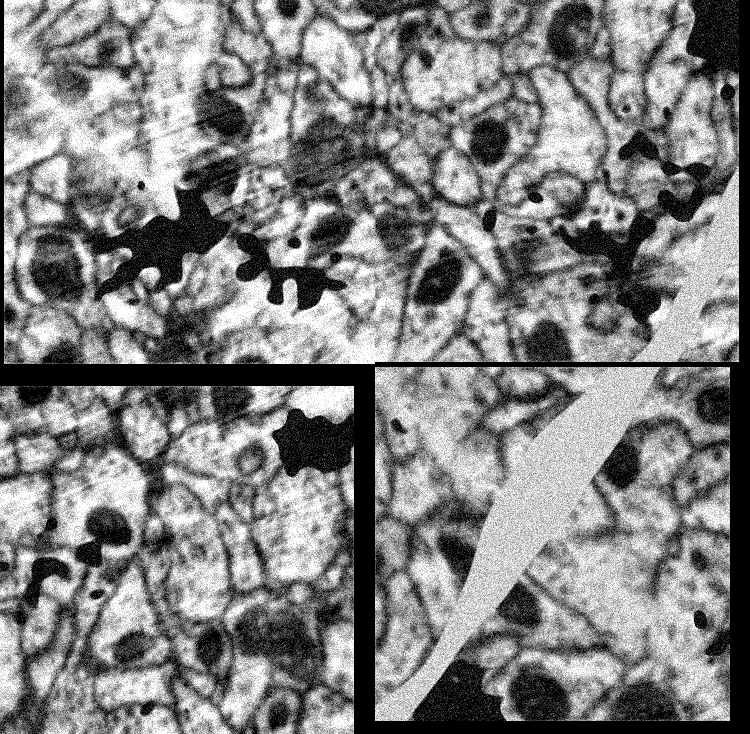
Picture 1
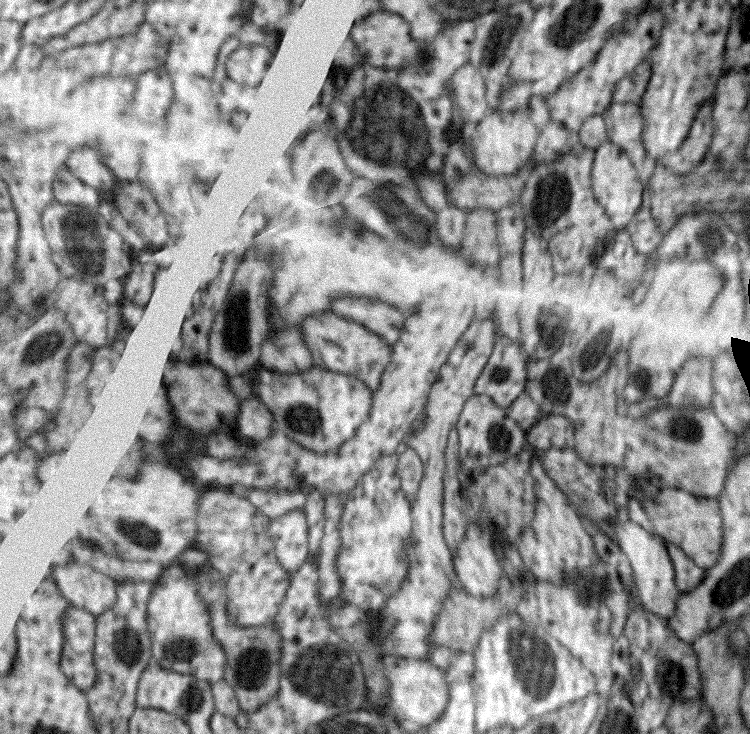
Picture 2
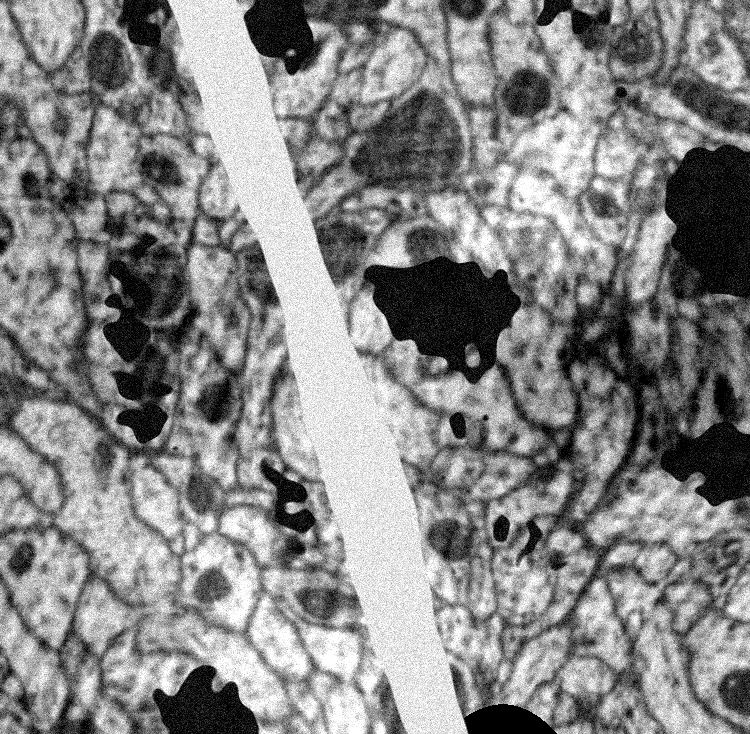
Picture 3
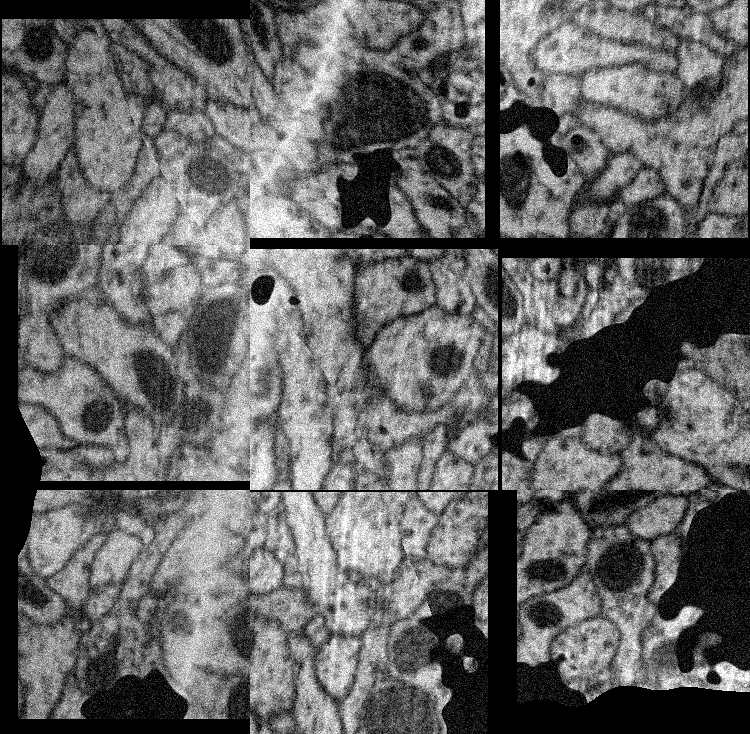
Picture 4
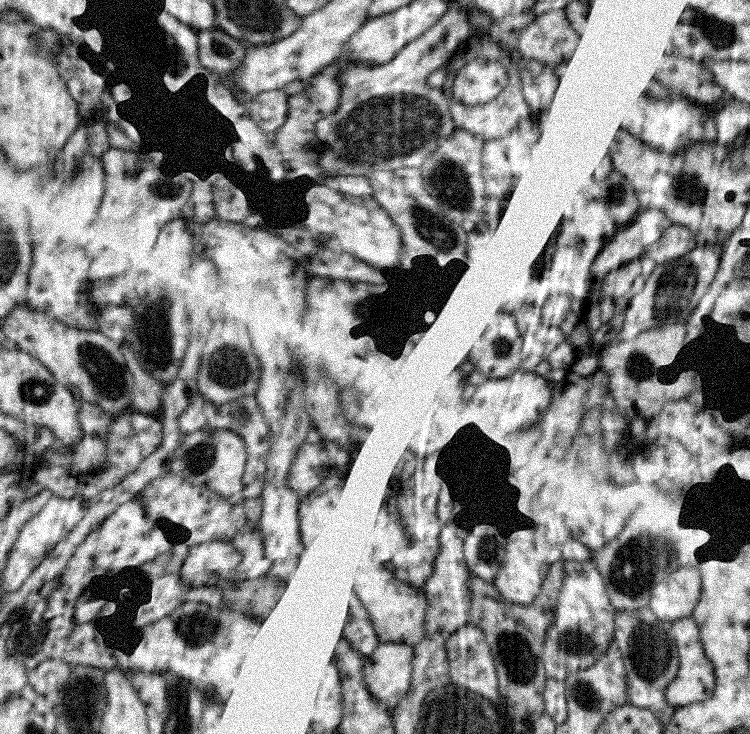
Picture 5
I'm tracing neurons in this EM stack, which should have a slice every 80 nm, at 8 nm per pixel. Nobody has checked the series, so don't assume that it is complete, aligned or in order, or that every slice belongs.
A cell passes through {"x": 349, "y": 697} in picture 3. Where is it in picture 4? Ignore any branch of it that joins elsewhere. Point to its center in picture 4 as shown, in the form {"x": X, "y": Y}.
{"x": 397, "y": 732}

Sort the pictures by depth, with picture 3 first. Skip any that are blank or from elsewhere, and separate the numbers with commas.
3, 1, 2, 4, 5

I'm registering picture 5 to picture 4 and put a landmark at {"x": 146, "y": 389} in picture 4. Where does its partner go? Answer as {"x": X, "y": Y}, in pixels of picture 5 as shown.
{"x": 89, "y": 370}

